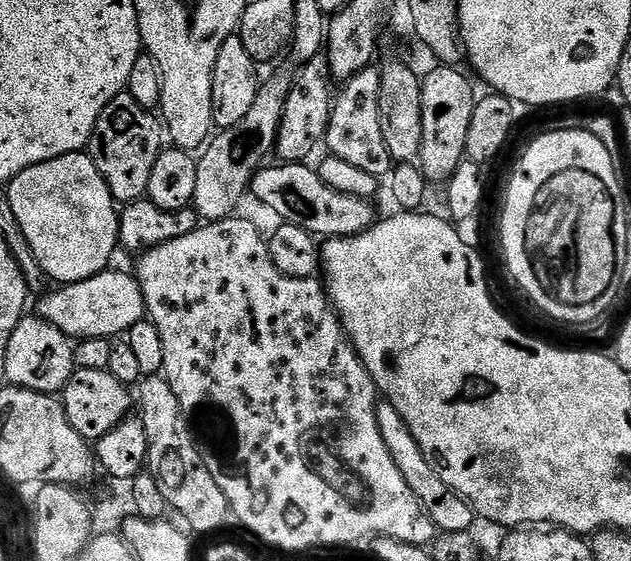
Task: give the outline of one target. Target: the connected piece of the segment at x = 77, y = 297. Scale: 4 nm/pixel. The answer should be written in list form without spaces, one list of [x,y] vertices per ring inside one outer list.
[[[107,271],[92,279],[84,279],[80,283],[63,285],[47,292],[36,309],[37,316],[43,321],[52,323],[59,331],[71,339],[87,337],[105,337],[118,339],[129,334],[130,328],[146,317],[146,304],[142,289],[138,285],[137,276],[126,273]]]

